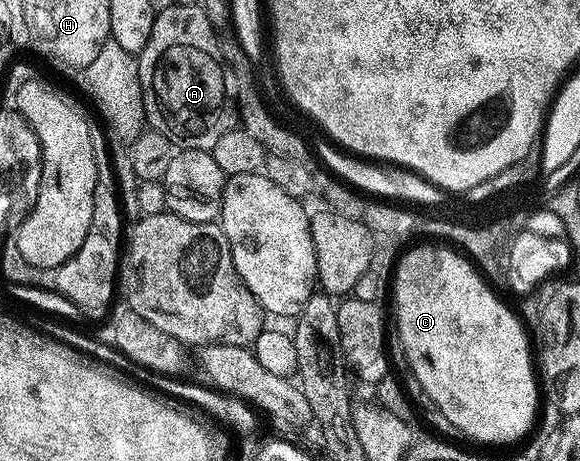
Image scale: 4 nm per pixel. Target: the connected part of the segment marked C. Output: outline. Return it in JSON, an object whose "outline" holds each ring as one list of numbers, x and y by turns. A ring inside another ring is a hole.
{"outline":[[427,244,424,248,411,248,399,260,395,272,393,268,393,300,395,296,395,324,399,327,401,351,407,355,407,366,413,370,417,382,425,390,428,401,439,407,439,412,459,432,464,432,471,440,479,444,511,444,519,440,535,424,535,411,541,404,541,388,537,383,537,368,533,363,533,348,527,341,527,332,523,324,495,297,496,289,481,275,479,268,466,255,460,254,454,247,434,248]]}

